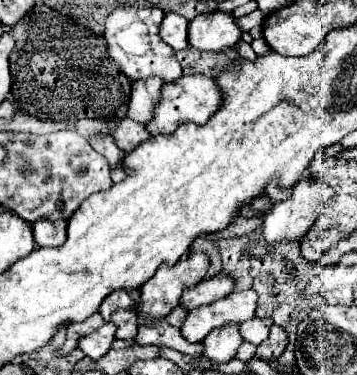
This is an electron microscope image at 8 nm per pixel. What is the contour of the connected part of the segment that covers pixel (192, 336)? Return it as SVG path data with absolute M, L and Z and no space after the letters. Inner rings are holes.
M240 290L232 292L212 304L198 306L188 312L180 334L188 342L202 342L214 328L220 328L230 322L244 322L254 318L256 310L256 292L254 290Z

